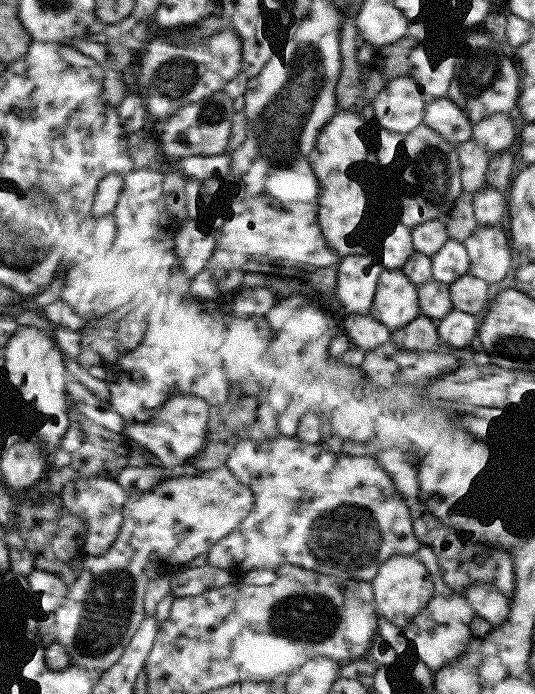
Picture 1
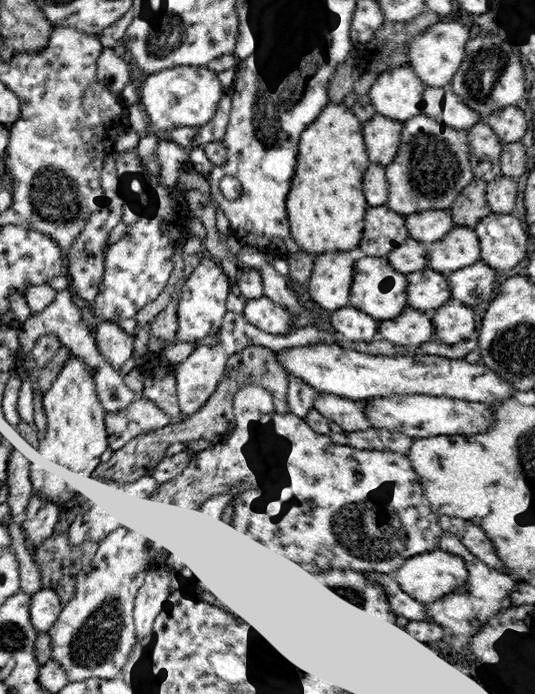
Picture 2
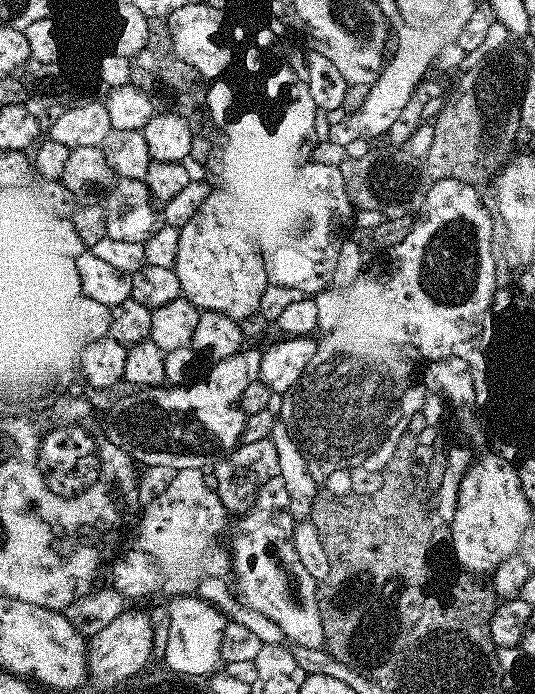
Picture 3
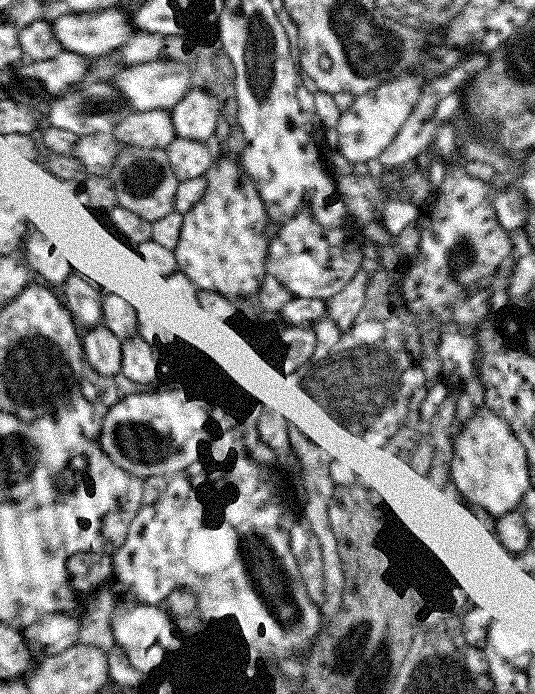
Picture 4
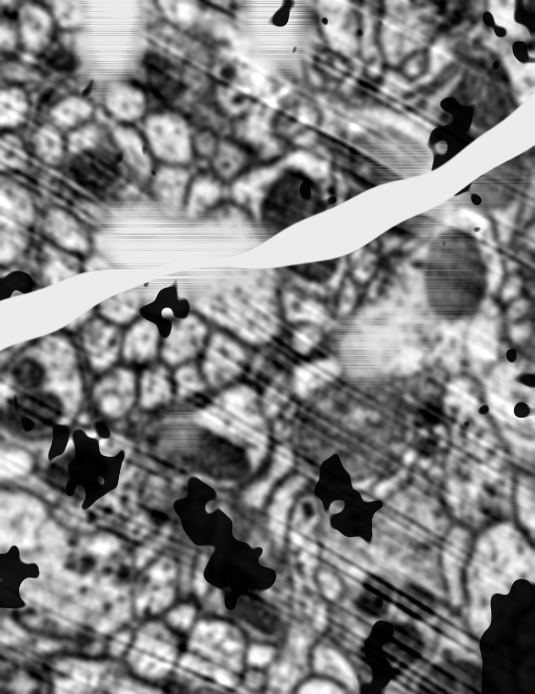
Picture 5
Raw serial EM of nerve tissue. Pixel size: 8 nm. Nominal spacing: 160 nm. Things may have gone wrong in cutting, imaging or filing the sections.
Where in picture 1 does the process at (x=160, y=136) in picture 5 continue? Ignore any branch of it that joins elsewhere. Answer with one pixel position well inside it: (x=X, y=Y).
(x=398, y=109)

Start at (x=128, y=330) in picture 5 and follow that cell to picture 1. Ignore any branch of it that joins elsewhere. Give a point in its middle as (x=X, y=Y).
(x=432, y=300)

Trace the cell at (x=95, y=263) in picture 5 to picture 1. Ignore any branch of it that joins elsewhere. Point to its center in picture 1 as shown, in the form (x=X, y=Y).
(x=451, y=260)

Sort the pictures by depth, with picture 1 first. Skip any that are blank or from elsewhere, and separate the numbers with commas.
1, 2, 4, 3, 5

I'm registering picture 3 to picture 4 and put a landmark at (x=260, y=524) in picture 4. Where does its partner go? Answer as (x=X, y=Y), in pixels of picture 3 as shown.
(x=266, y=513)

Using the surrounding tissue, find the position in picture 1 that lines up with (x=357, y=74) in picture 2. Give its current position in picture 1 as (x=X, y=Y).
(x=358, y=100)

